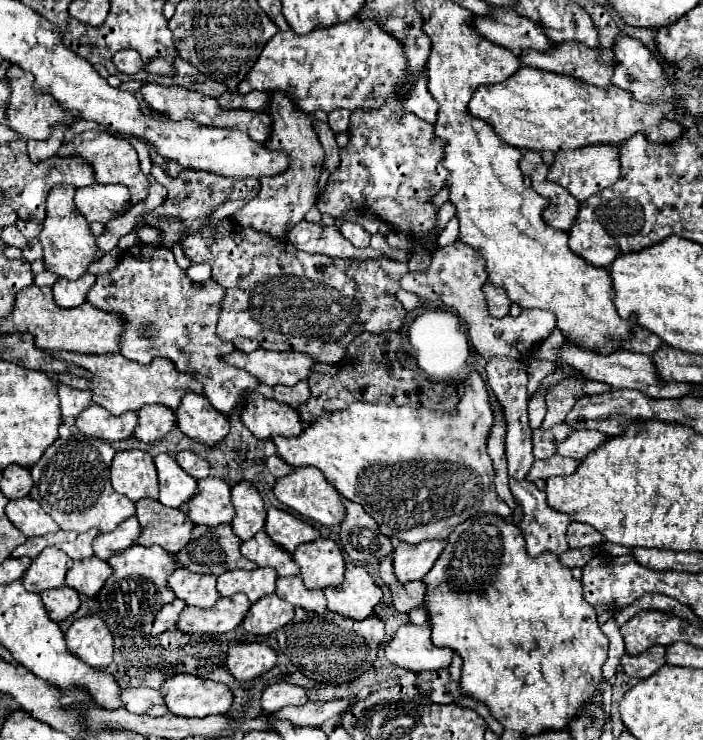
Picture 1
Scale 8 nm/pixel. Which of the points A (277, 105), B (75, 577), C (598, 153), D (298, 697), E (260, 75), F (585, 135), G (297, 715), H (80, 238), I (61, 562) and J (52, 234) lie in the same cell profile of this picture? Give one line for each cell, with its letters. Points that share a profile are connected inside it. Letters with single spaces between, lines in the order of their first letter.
A
B
C
D
E
F
G
H J
I

